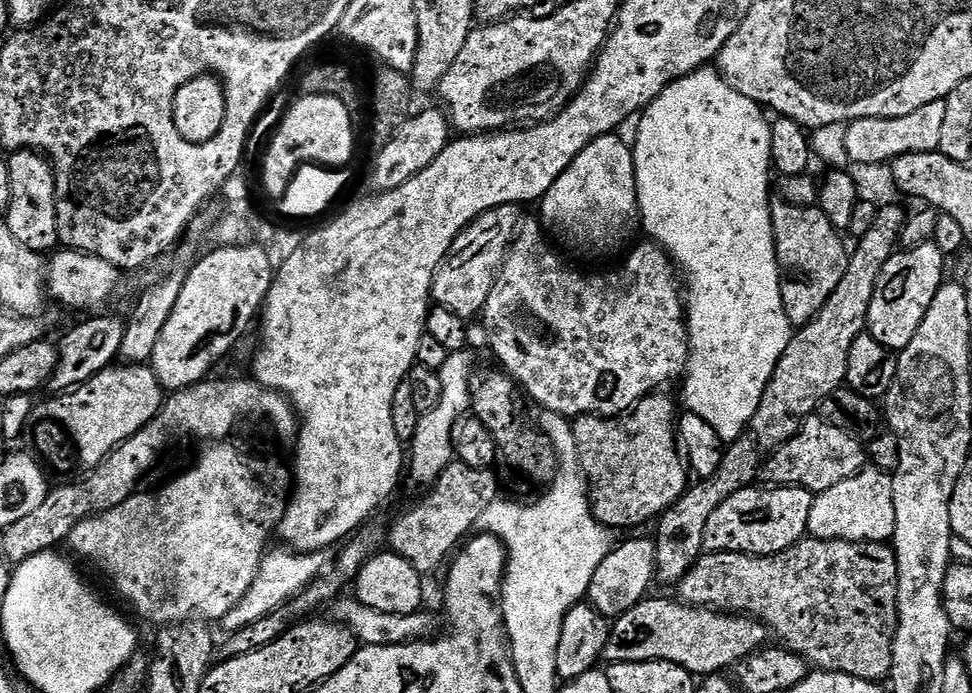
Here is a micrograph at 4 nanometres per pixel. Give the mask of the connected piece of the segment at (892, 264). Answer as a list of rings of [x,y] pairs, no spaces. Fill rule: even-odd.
[[[934,242],[919,244],[917,248],[904,248],[889,258],[886,266],[882,266],[882,274],[878,278],[878,286],[874,286],[874,298],[870,302],[867,331],[882,346],[893,353],[900,353],[903,348],[910,346],[914,334],[918,334],[918,326],[922,326],[922,318],[926,318],[926,310],[930,310],[930,302],[934,302],[934,294],[938,294],[941,284],[945,283],[944,263],[946,257]]]

